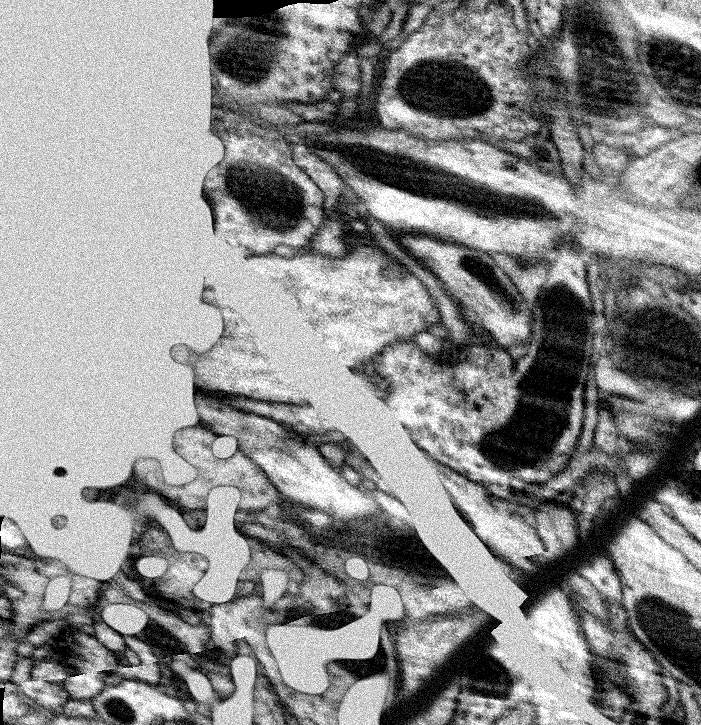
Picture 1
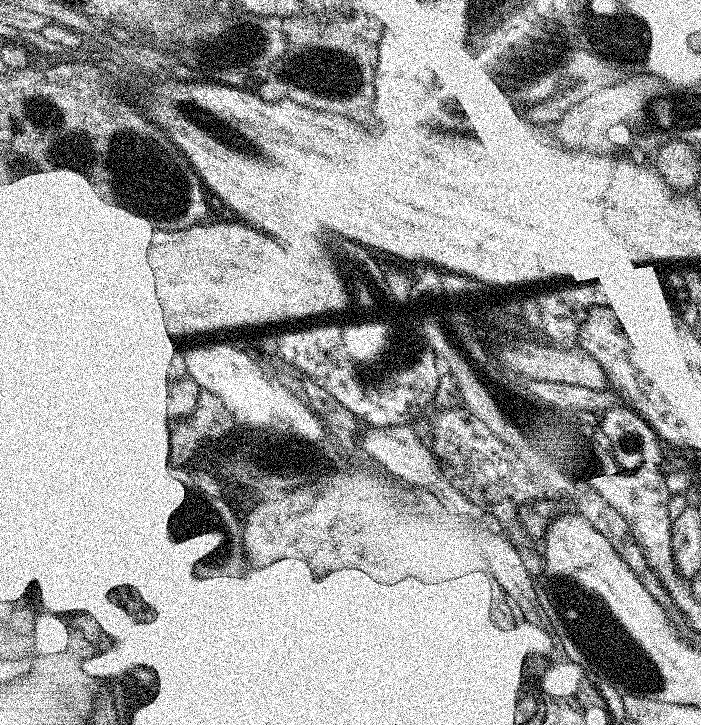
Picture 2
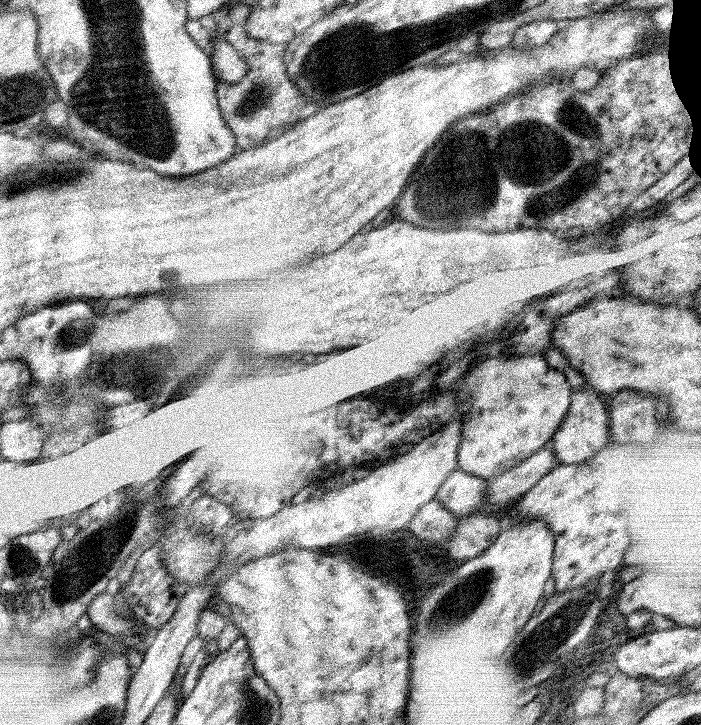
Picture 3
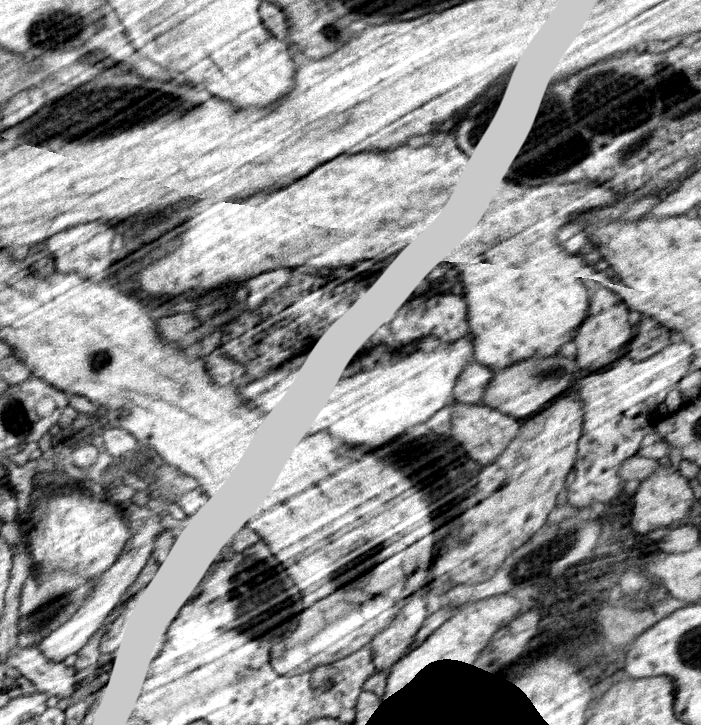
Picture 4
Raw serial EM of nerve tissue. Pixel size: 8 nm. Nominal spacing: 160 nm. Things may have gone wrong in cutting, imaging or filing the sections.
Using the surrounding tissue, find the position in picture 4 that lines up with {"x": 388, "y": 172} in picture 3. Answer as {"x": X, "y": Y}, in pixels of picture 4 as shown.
{"x": 437, "y": 99}

